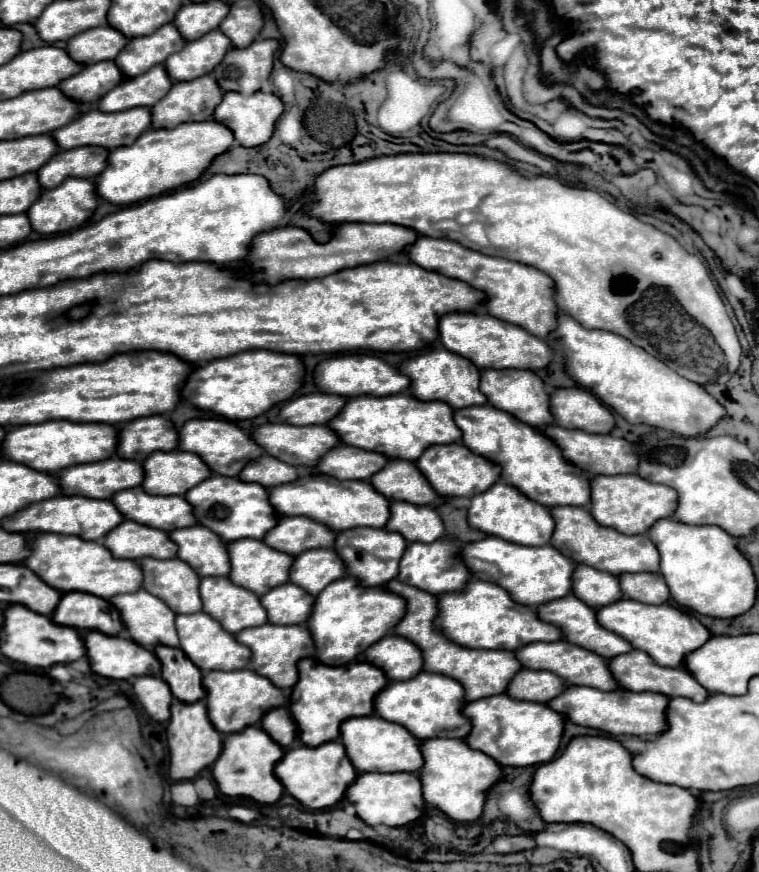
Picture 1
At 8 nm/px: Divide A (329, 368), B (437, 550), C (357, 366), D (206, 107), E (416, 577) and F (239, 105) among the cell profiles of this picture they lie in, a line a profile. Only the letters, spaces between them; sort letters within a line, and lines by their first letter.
A C
B E
D
F

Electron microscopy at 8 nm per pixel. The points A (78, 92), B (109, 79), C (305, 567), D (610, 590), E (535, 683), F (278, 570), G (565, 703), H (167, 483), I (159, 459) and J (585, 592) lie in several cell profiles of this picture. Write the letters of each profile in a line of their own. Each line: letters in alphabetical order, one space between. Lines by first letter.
A B
C
D J
E
F
G
H I

